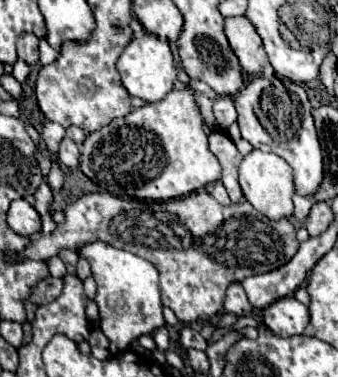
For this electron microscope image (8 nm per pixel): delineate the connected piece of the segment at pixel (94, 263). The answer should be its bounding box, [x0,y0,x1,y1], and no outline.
[80,240,164,352]

